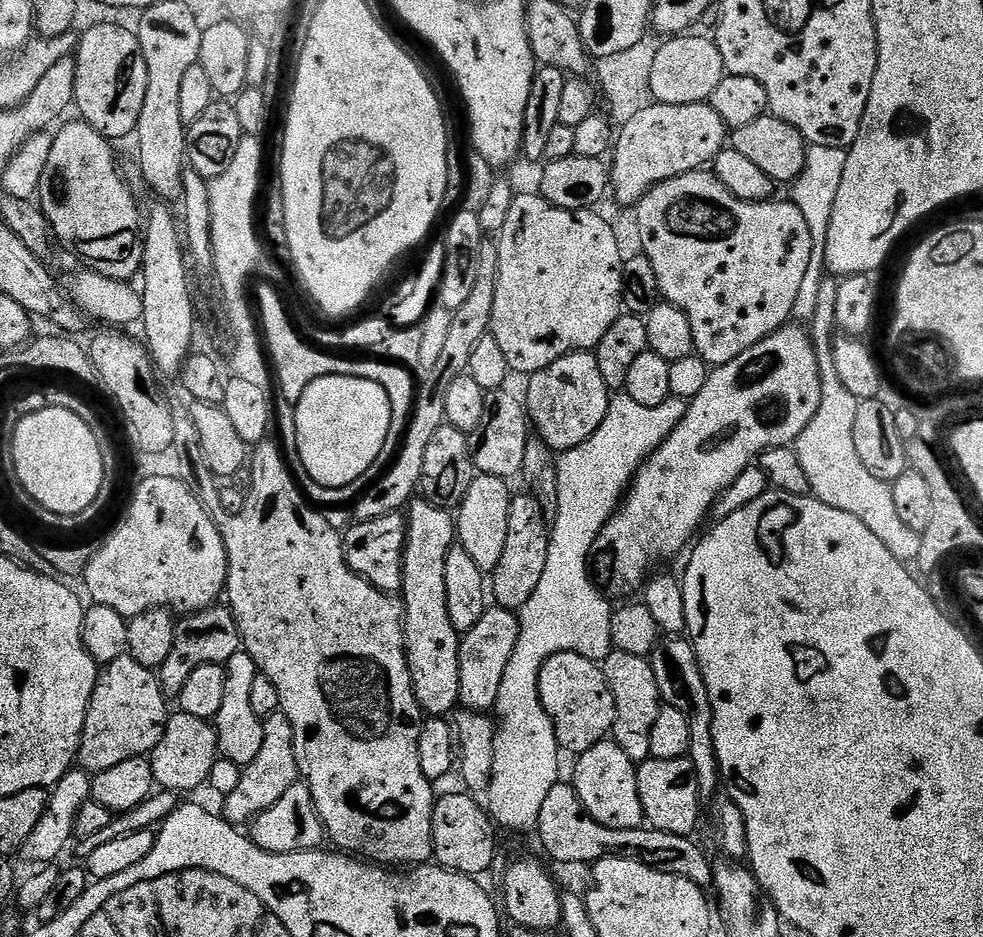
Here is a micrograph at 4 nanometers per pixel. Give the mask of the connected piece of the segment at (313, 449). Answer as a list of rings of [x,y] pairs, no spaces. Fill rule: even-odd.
[[[344,376],[320,377],[306,386],[301,400],[295,404],[298,454],[310,478],[324,488],[342,489],[350,486],[373,466],[386,446],[391,424],[391,402],[386,390],[366,378]]]

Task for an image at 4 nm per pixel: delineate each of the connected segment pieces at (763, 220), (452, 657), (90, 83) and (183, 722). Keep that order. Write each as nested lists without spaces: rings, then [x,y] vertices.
[[[701,170],[687,172],[678,178],[670,178],[658,186],[654,186],[635,205],[636,232],[640,235],[642,254],[650,258],[650,266],[654,266],[654,274],[658,274],[658,290],[663,303],[678,306],[686,314],[690,322],[690,330],[694,333],[695,355],[700,356],[709,366],[719,366],[726,362],[734,362],[738,354],[746,354],[750,346],[762,342],[770,334],[774,334],[779,328],[785,327],[793,319],[794,301],[798,298],[798,290],[802,287],[806,266],[810,266],[810,254],[812,253],[812,239],[810,238],[810,226],[806,226],[806,218],[802,218],[802,210],[792,204],[791,199],[773,198],[762,202],[746,202],[742,198],[734,198],[726,186],[716,177],[715,171]]]
[[[416,498],[407,505],[406,515],[408,517],[408,537],[404,547],[404,587],[402,589],[402,599],[404,601],[404,649],[408,655],[408,669],[412,679],[412,689],[416,695],[416,700],[420,703],[420,708],[429,717],[447,717],[457,711],[460,703],[458,694],[458,650],[460,649],[461,633],[457,632],[454,622],[450,622],[450,610],[446,610],[446,554],[457,543],[456,522],[453,513],[446,508],[439,508],[430,503],[429,500]]]
[[[96,24],[83,29],[74,59],[74,108],[80,111],[79,119],[107,140],[119,142],[123,136],[131,137],[138,126],[138,114],[142,114],[142,102],[146,102],[146,62],[135,31],[120,24]]]
[[[176,710],[169,715],[162,742],[158,742],[150,759],[157,785],[165,792],[183,794],[192,792],[195,788],[203,789],[207,785],[210,770],[219,756],[220,747],[215,727],[202,718],[194,718],[194,714]]]

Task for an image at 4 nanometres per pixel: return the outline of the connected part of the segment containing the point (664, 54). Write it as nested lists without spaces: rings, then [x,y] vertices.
[[[681,34],[663,41],[656,49],[654,66],[651,67],[649,90],[651,99],[657,104],[686,106],[711,101],[718,82],[725,78],[722,54],[715,39],[697,34]]]

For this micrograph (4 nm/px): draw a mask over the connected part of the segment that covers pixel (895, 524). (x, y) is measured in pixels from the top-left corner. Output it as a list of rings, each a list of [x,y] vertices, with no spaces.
[[[826,274],[821,283],[821,289],[818,290],[817,309],[810,321],[810,335],[812,345],[815,346],[815,357],[818,358],[819,380],[822,384],[822,399],[819,402],[817,414],[810,420],[806,429],[799,435],[794,445],[798,458],[801,459],[802,470],[806,471],[806,476],[810,480],[811,493],[817,500],[822,501],[835,509],[843,510],[848,514],[853,514],[879,539],[882,544],[890,550],[890,554],[907,564],[915,563],[921,548],[920,533],[912,530],[910,526],[903,522],[899,517],[894,503],[891,483],[882,479],[875,478],[874,474],[866,466],[862,466],[859,461],[858,450],[854,443],[854,425],[855,415],[858,414],[859,401],[854,398],[854,394],[846,389],[846,386],[839,379],[838,370],[835,369],[833,342],[836,337],[836,301],[839,288],[839,279],[831,274]]]

